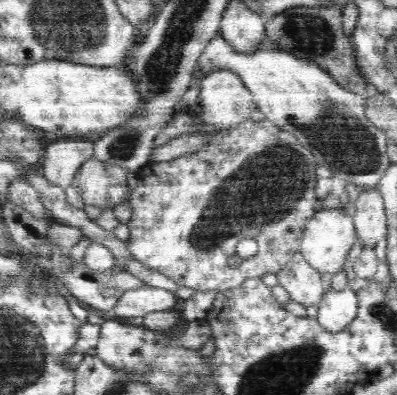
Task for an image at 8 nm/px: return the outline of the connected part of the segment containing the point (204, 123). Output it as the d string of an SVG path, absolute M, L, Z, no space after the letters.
M217 69L201 76L200 80L198 101L189 106L196 125L212 130L229 129L251 119L251 111L255 109L254 97L239 75L229 69Z

